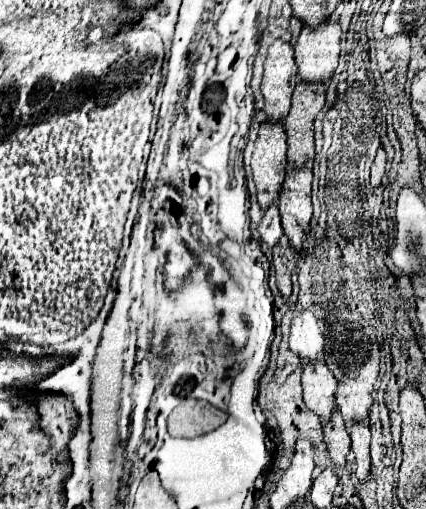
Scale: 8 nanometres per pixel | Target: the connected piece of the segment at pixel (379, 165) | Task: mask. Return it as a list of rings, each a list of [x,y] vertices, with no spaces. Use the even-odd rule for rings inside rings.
[[[383,148],[377,150],[377,156],[373,160],[373,166],[371,166],[371,186],[379,186],[383,176],[385,176],[385,162],[387,162],[387,154]]]

